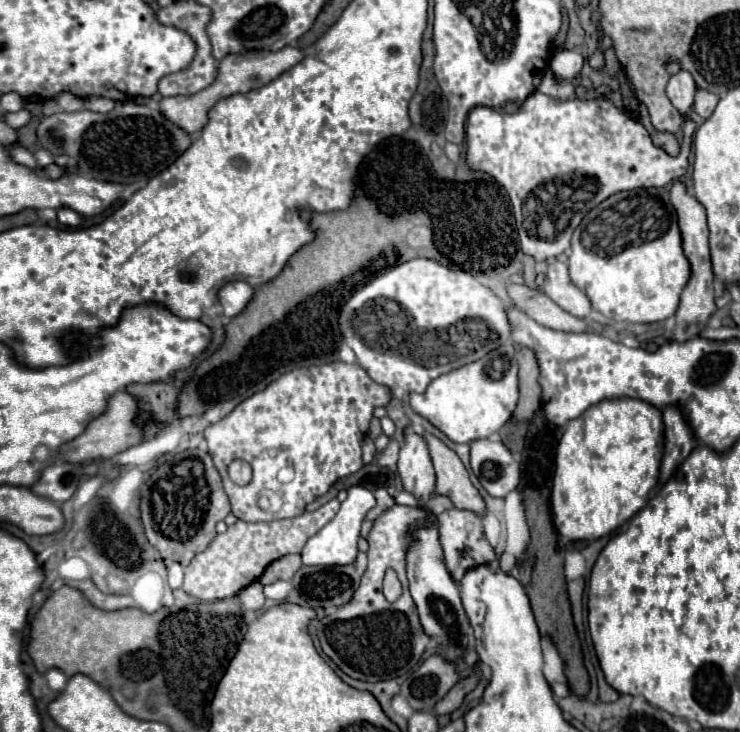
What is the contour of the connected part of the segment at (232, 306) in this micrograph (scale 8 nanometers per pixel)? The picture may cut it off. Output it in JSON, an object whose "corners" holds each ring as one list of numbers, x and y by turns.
{"corners":[[231,282,219,290,219,302,227,318,235,318,253,300,255,290,247,282]]}

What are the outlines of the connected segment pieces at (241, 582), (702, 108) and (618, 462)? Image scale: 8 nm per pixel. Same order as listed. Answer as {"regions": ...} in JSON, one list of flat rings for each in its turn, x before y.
{"regions":[[[337,498,329,500,315,512,303,512,301,516,287,518,287,520,273,520,273,522,243,522,229,526,227,532,219,534,207,550,199,552,189,566,185,568,185,582,183,590,201,600,201,602,217,602,229,596,237,596,243,588,259,580,259,576,265,572,265,568,287,556,287,554,299,554,303,550,303,544,315,536,333,516,339,512,341,502]],[[697,90,695,94,695,112,701,116,701,118,709,118,711,112,715,110,715,104,719,102,719,98,711,92,703,92,703,90]],[[639,398,601,400,571,420,557,444,551,490,559,534,569,540,595,540,641,512,659,480,663,440,661,410]]]}

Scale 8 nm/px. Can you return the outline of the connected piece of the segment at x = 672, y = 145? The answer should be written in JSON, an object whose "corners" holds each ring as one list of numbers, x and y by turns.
{"corners":[[649,124,649,134,651,134,655,146,663,148,663,150,669,152,671,156,677,156,677,154,679,154,679,142,677,142,675,134,671,134,671,132,659,132,659,130,655,130,651,124]]}

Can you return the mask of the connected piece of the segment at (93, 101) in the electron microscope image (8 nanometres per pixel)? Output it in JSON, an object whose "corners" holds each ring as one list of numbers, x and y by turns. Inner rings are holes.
{"corners":[[89,98,85,102,85,108,93,112,111,112,111,108,115,108,115,102,109,98]]}

